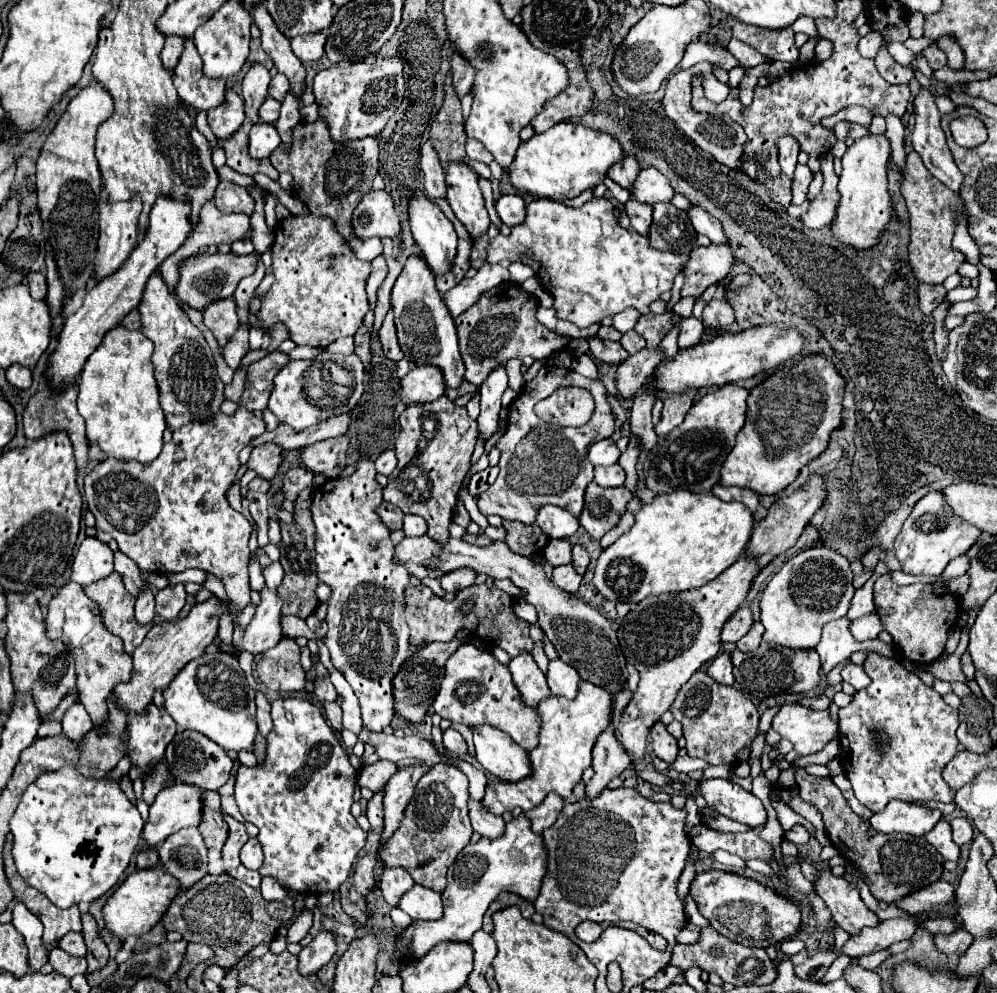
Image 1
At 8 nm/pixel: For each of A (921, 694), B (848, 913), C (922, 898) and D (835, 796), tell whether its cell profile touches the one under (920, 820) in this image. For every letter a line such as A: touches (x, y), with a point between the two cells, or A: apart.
A: touches (892, 800)
B: apart
C: apart
D: touches (892, 832)

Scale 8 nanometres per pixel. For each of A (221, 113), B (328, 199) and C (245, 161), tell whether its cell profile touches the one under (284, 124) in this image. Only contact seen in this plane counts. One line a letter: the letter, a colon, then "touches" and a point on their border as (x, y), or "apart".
A: apart
B: touches (292, 138)
C: apart

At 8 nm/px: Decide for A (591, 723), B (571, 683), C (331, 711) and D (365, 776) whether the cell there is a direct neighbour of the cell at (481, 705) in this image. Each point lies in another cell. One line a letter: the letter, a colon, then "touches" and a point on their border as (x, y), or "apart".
A: touches (539, 729)
B: apart
C: apart
D: apart

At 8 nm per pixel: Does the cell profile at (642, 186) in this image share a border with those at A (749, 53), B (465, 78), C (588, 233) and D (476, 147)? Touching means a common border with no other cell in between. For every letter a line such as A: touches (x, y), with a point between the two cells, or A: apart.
A: apart
B: apart
C: apart
D: apart

